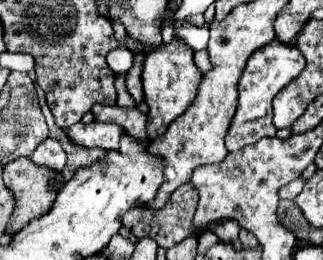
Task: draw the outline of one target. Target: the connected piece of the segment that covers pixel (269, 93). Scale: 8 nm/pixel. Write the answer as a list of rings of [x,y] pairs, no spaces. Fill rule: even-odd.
[[[272,41],[270,45],[258,49],[248,59],[244,73],[238,85],[238,105],[236,115],[230,121],[230,129],[226,133],[226,149],[238,151],[246,145],[254,145],[262,137],[274,137],[276,127],[272,125],[272,99],[304,69],[304,57],[294,45],[284,45]]]

